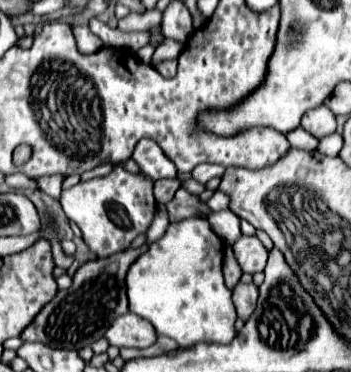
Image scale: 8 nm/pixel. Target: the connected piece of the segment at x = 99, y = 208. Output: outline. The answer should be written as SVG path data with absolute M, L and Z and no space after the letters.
M116 165L106 177L80 181L74 187L64 189L60 203L66 217L80 227L86 247L96 257L106 257L124 251L132 243L132 239L136 239L140 233L146 233L152 223L154 211L142 211L142 203L144 207L154 207L152 189L154 181L144 173L128 173L122 165Z

